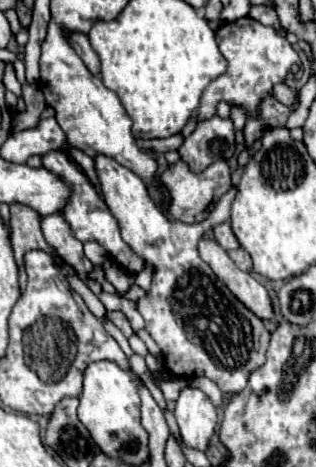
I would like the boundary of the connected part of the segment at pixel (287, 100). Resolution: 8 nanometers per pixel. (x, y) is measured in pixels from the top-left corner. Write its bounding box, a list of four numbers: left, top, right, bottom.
[274,84,300,106]

